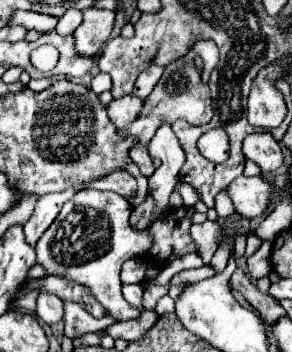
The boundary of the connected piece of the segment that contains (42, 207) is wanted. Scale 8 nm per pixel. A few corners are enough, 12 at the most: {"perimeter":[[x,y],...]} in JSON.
{"perimeter":[[77,189],[39,197],[23,225],[25,241],[35,247]]}

